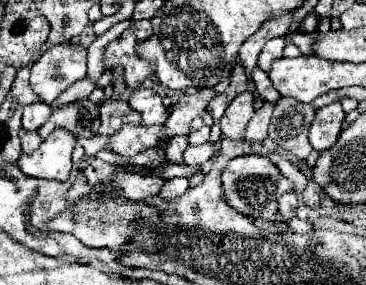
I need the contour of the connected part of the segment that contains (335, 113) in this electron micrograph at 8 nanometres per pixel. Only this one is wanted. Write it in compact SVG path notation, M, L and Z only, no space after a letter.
M333 102L329 106L319 108L315 118L313 118L313 124L309 128L311 146L319 152L333 146L337 136L339 136L343 118L345 118L345 112L341 108L341 102Z

